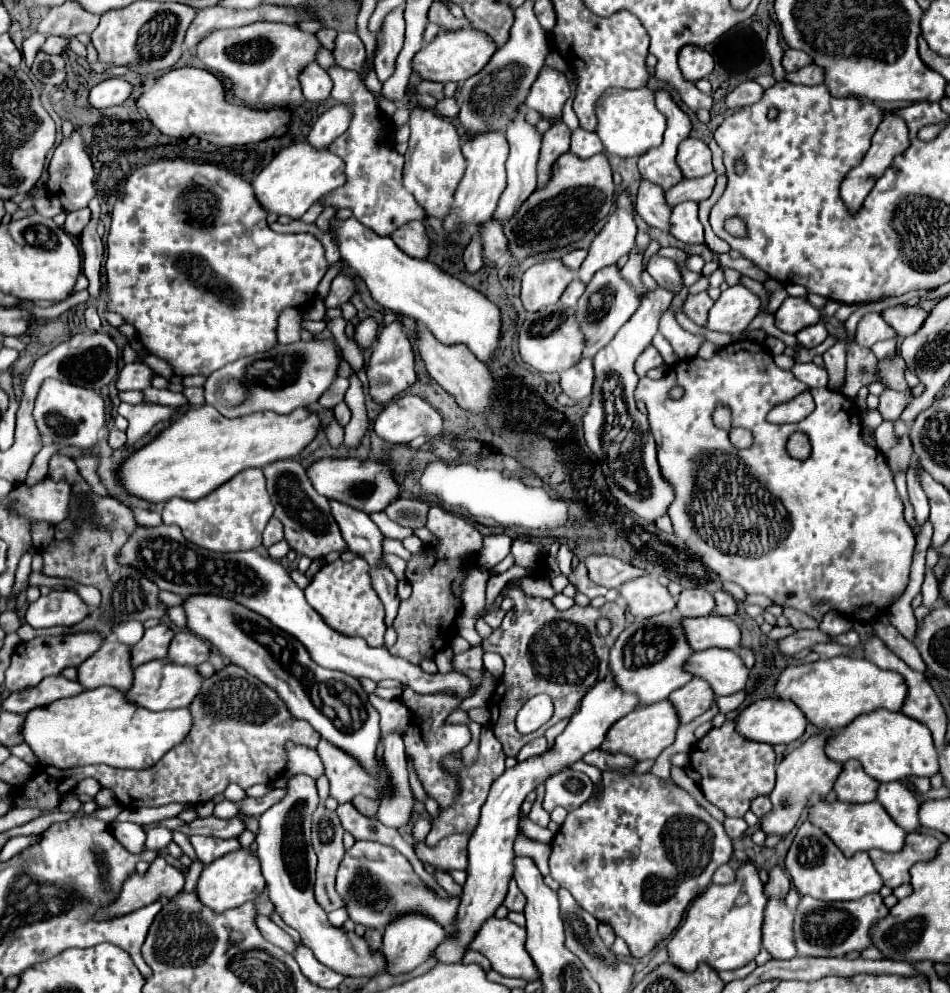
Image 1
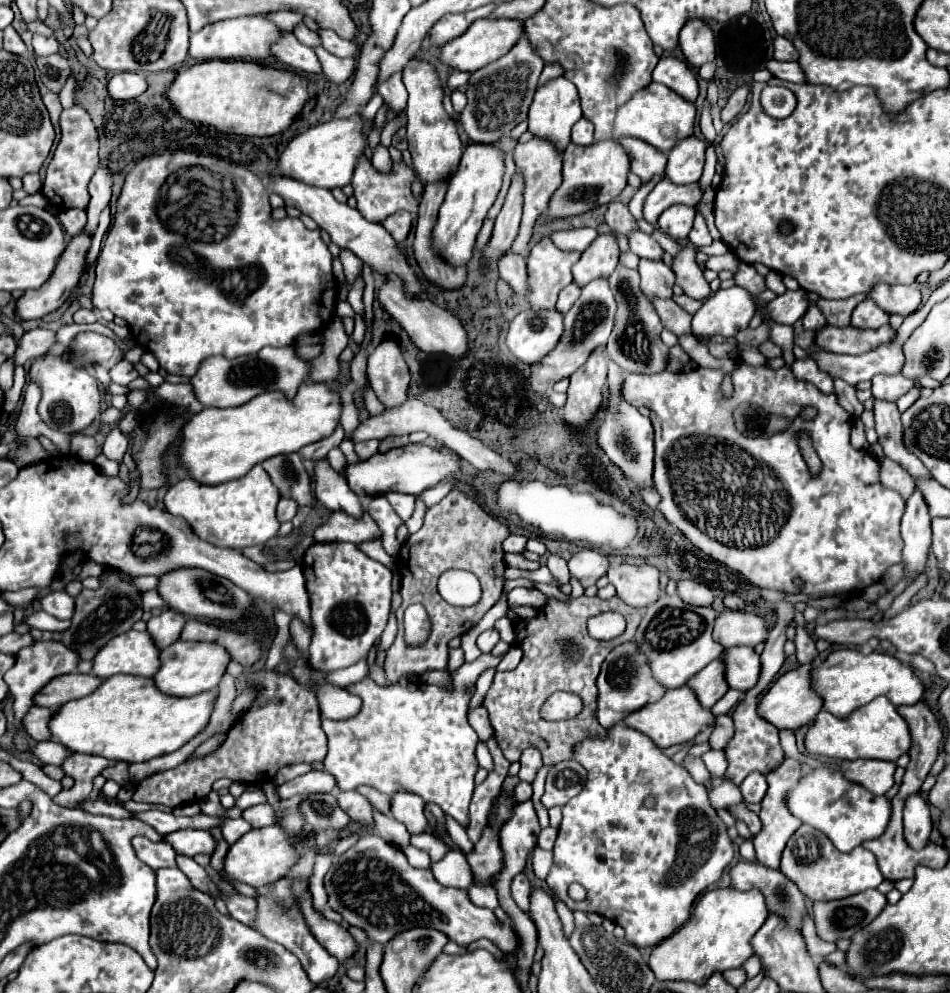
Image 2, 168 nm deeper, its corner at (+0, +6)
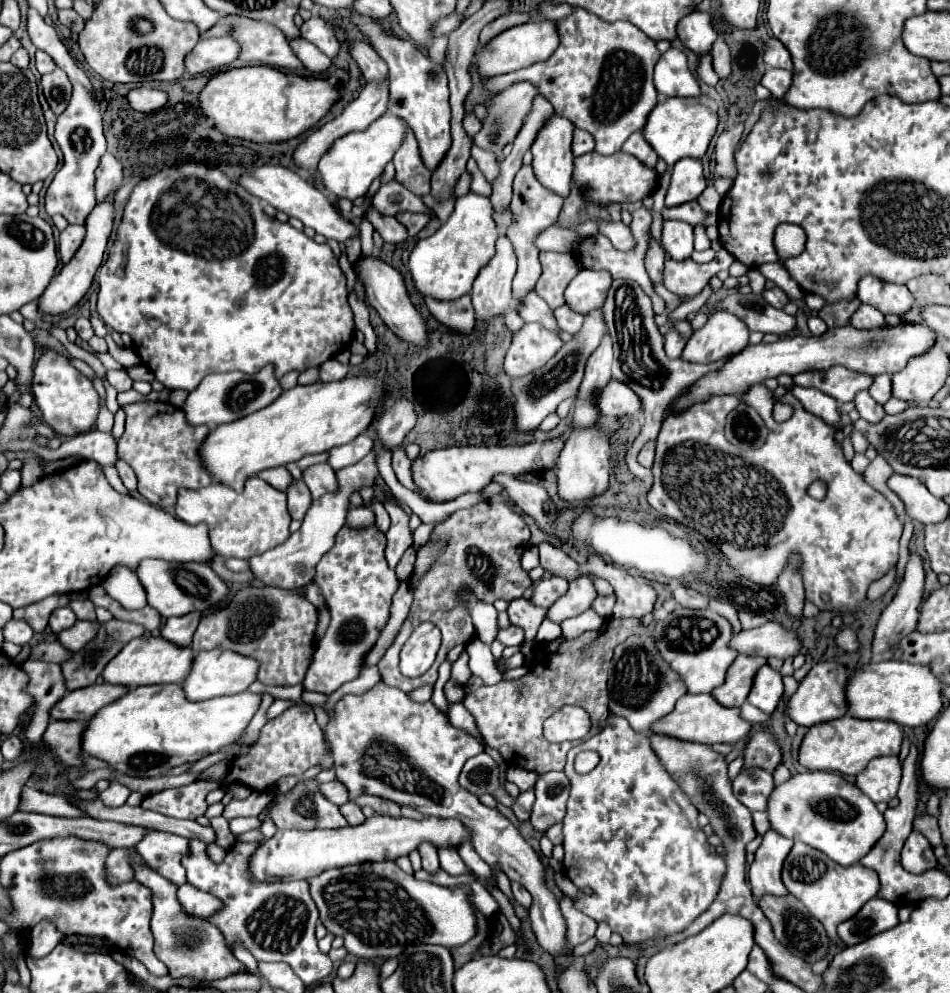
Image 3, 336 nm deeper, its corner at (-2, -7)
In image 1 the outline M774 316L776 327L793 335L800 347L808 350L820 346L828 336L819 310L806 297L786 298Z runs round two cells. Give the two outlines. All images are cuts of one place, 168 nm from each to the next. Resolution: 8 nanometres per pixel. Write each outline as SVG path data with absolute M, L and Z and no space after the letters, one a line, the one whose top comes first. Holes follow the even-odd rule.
M806 297L786 298L774 316L776 327L793 336L803 328L815 326L822 321L819 310Z
M820 321L815 326L803 328L800 332L797 332L794 337L797 339L797 343L800 344L800 347L804 346L804 348L810 350L820 346L828 336L828 330L826 330L827 328L824 325L823 321Z

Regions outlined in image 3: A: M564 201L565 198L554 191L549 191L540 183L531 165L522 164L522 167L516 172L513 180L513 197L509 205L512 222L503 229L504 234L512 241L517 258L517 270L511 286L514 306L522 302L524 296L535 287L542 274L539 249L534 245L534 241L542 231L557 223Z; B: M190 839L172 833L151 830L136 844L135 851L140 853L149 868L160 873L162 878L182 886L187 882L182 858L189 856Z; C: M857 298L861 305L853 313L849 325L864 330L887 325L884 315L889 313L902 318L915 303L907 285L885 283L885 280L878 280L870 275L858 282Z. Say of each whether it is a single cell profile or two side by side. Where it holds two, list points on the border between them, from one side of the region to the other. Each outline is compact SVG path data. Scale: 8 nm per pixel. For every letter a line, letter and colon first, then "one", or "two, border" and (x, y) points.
A: one
B: one
C: two, border (861, 304), (871, 304), (884, 314)

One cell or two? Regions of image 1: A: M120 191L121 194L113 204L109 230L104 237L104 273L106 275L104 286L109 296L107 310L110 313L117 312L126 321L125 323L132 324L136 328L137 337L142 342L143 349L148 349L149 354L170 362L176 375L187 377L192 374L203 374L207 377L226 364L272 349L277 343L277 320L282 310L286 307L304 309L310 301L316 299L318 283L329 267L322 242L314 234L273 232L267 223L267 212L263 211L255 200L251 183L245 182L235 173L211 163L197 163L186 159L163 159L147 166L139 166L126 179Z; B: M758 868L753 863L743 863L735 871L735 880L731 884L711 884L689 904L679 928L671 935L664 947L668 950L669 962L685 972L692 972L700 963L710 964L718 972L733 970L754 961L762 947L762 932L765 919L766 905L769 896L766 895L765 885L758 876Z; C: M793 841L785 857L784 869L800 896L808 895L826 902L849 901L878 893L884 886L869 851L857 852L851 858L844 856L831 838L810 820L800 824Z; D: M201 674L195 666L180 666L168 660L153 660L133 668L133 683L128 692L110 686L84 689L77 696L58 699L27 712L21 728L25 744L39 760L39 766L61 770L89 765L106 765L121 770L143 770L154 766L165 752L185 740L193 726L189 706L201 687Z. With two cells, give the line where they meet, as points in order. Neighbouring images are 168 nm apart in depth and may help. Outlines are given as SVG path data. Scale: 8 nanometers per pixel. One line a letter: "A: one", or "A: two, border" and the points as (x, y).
A: one
B: one
C: one
D: two, border (124, 693), (123, 695), (128, 701), (147, 709), (163, 710), (188, 707)

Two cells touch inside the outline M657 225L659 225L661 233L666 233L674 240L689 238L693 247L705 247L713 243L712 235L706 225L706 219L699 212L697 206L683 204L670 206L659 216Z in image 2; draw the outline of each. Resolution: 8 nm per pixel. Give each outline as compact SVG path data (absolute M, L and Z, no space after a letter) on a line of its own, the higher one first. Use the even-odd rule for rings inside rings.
M676 204L662 212L657 225L659 225L661 233L666 233L670 238L677 241L684 240L688 238L690 231L692 231L694 217L693 206Z
M694 206L693 208L695 211L695 217L692 231L690 231L688 236L689 242L693 247L709 246L713 243L713 238L706 225L706 219L704 219L704 215L699 212L697 206Z

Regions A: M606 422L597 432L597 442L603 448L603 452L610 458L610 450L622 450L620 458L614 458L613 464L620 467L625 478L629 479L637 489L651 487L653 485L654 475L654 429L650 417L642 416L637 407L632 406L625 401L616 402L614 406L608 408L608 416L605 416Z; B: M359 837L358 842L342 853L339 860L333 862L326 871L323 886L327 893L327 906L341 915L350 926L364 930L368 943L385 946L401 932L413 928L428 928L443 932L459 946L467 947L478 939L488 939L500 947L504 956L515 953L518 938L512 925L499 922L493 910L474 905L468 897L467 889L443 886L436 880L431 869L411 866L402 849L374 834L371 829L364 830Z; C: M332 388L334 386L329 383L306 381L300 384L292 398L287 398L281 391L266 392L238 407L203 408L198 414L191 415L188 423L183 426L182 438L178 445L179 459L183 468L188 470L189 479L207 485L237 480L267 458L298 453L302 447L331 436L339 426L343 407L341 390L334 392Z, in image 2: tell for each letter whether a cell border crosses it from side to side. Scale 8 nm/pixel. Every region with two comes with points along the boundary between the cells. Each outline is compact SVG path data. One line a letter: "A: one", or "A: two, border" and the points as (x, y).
A: one
B: one
C: one

